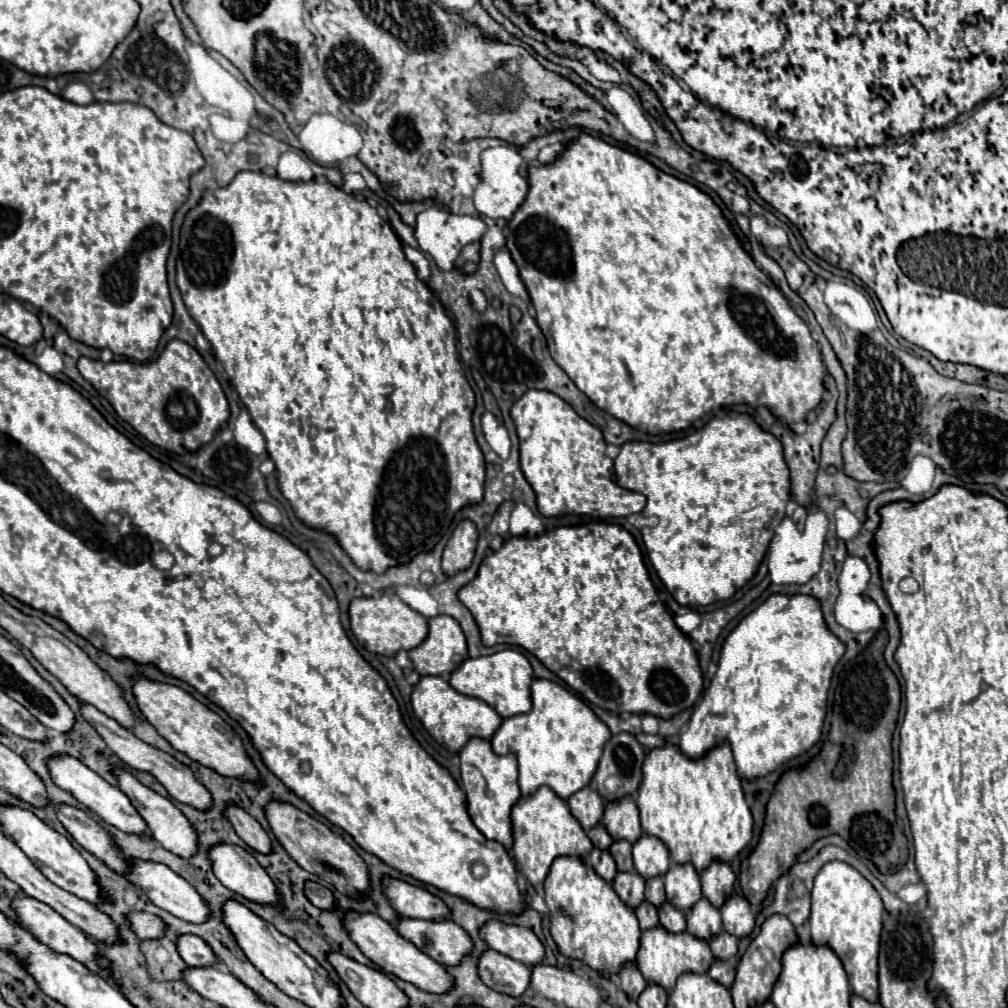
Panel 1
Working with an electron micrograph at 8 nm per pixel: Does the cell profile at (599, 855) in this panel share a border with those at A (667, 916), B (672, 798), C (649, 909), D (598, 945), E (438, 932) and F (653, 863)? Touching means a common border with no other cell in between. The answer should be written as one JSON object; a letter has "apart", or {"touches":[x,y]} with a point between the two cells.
{"A":"apart","B":"apart","C":"apart","D":{"touches":[597,873]},"E":"apart","F":"apart"}

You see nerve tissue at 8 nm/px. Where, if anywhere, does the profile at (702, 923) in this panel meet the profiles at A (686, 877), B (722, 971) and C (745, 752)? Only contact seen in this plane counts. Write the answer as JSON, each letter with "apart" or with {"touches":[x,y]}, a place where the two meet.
{"A":{"touches":[693,904]},"B":"apart","C":"apart"}

